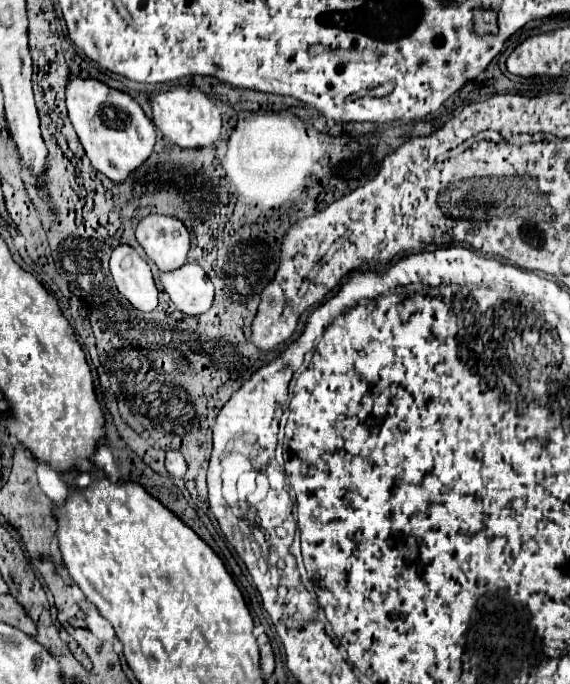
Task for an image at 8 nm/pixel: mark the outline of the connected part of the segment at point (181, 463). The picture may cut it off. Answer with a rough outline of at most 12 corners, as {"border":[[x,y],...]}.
{"border":[[178,451],[166,453],[166,469],[182,479],[188,471],[184,457]]}

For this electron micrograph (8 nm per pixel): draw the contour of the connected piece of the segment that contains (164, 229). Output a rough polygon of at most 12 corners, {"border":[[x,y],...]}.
{"border":[[144,217],[136,239],[160,271],[186,263],[190,235],[176,217]]}

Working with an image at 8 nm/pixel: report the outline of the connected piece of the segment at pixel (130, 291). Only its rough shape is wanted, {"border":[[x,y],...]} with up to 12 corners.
{"border":[[126,243],[110,257],[118,291],[140,311],[158,305],[148,263]]}

